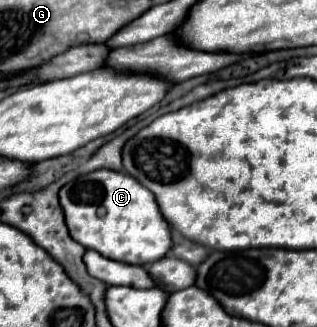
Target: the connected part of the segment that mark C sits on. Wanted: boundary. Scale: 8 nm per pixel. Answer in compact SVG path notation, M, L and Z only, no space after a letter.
M96 169L66 183L58 197L70 237L86 249L132 265L154 263L170 251L170 227L166 227L154 195L126 173Z

